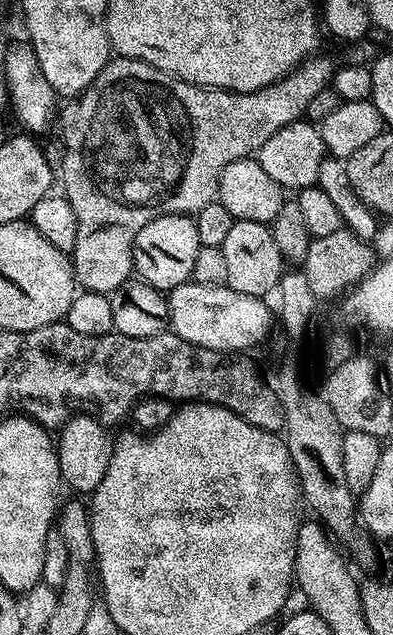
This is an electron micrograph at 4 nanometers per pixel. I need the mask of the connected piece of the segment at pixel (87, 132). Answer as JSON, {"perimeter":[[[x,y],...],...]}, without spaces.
{"perimeter":[[[119,56],[109,60],[102,68],[102,72],[98,72],[96,79],[84,89],[83,94],[75,100],[69,101],[72,103],[64,111],[61,109],[58,114],[60,130],[64,133],[64,159],[60,162],[60,168],[58,164],[58,182],[64,185],[62,193],[70,200],[70,208],[74,208],[74,216],[78,216],[78,240],[70,251],[72,269],[77,283],[85,291],[93,294],[111,295],[113,290],[117,290],[123,282],[127,282],[133,277],[134,236],[138,236],[138,232],[142,232],[142,228],[146,228],[146,224],[150,224],[150,220],[163,214],[195,216],[199,210],[206,208],[206,204],[217,201],[222,180],[222,168],[226,168],[226,164],[230,164],[234,160],[253,157],[260,151],[262,144],[266,144],[266,140],[270,140],[270,136],[274,136],[274,132],[286,128],[286,124],[301,121],[307,115],[304,113],[307,112],[308,105],[315,100],[316,93],[323,86],[325,89],[326,86],[326,74],[324,78],[323,72],[314,63],[315,61],[306,60],[299,68],[289,72],[285,78],[266,88],[255,90],[249,94],[236,94],[232,90],[209,90],[207,86],[195,86],[189,82],[183,82],[142,60]]]}

